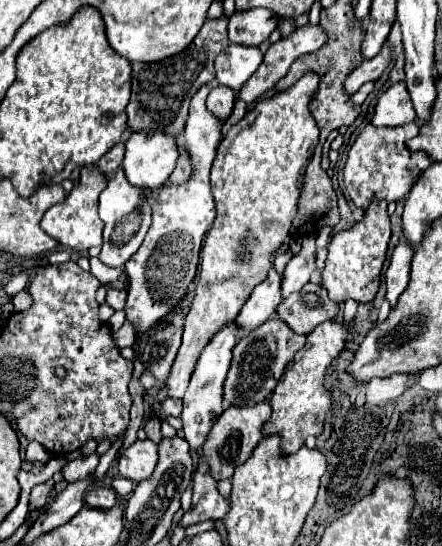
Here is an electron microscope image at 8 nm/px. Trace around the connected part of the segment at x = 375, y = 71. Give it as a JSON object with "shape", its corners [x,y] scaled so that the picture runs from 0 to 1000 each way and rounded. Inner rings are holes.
{"shape":[[[867,84],[867,92],[862,92],[862,99],[853,99],[848,106],[839,106],[839,110],[826,110],[826,114],[817,114],[790,139],[785,139],[785,147],[776,150],[776,168],[781,172],[803,172],[826,150],[839,150],[839,147],[853,147],[862,136],[867,136],[867,128],[876,125],[876,117],[880,117],[880,84]]]}

